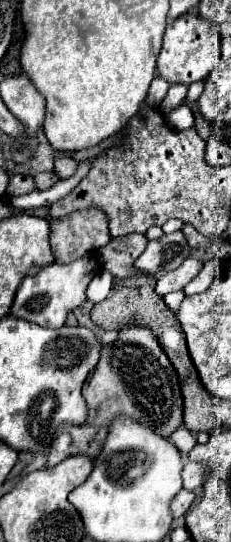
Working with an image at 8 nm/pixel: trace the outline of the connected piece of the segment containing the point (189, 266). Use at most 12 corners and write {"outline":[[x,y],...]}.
{"outline":[[188,257],[156,283],[160,297],[184,289],[200,273],[200,259]]}

